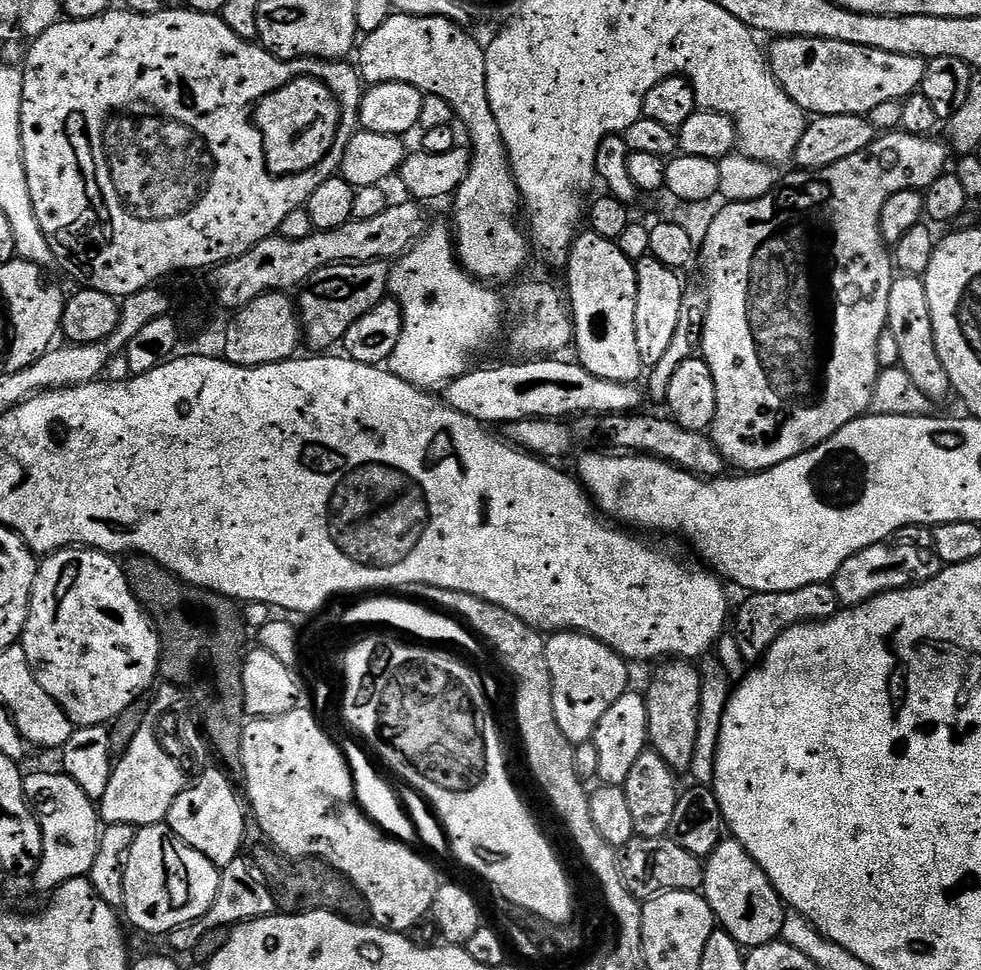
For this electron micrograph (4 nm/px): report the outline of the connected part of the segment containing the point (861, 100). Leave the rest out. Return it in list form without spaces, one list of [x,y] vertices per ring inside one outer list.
[[[782,36],[771,41],[772,45],[767,45],[766,55],[768,66],[771,68],[774,78],[786,90],[786,94],[795,102],[806,114],[813,117],[833,116],[834,114],[854,114],[855,116],[867,116],[874,106],[882,106],[882,102],[903,101],[905,96],[917,91],[924,82],[924,69],[926,61],[922,56],[907,56],[906,54],[890,54],[886,50],[874,50],[866,46],[854,46],[850,42],[838,42],[837,40],[823,40],[822,38],[802,38],[801,36]]]

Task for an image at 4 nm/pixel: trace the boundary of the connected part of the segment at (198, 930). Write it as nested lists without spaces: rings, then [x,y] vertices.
[[[237,858],[234,862],[220,868],[218,894],[214,898],[214,906],[210,906],[210,910],[204,917],[167,933],[166,940],[168,940],[169,946],[173,948],[173,950],[171,949],[173,953],[190,951],[207,932],[214,931],[219,924],[236,926],[241,922],[251,922],[262,916],[271,916],[277,911],[276,897],[272,895],[268,883],[258,875],[255,867],[247,859],[245,860],[244,858]]]

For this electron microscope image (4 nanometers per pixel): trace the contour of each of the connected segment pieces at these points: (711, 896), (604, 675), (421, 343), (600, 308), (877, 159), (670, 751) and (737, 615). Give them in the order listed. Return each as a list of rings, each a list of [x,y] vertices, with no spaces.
[[[725,838],[706,858],[702,895],[716,915],[719,927],[729,932],[745,949],[751,950],[780,940],[786,905],[774,890],[768,875],[735,840]]]
[[[553,632],[547,637],[544,649],[550,678],[553,680],[554,716],[558,727],[571,744],[587,744],[595,737],[598,722],[602,722],[602,714],[606,714],[606,710],[610,710],[610,706],[614,706],[614,702],[618,702],[618,698],[629,691],[629,661],[585,632]]]
[[[429,227],[391,265],[388,290],[399,300],[404,321],[402,338],[398,338],[386,367],[398,378],[425,390],[469,371],[472,355],[499,334],[500,319],[506,316],[506,304],[500,301],[497,289],[477,280],[460,263],[449,229]]]
[[[584,230],[577,235],[568,251],[566,267],[566,300],[572,313],[575,359],[596,378],[636,384],[646,365],[642,362],[642,354],[638,354],[638,334],[634,334],[634,306],[638,294],[635,263],[622,254],[617,241]]]
[[[903,130],[886,132],[877,135],[872,144],[866,146],[866,150],[858,150],[858,154],[842,158],[842,162],[834,162],[834,166],[826,166],[816,172],[792,170],[784,184],[778,185],[773,192],[768,192],[765,196],[753,195],[746,201],[728,203],[714,222],[703,229],[702,256],[704,252],[704,272],[708,275],[708,309],[700,352],[706,366],[710,366],[710,374],[714,374],[714,390],[718,394],[718,410],[714,410],[710,435],[729,465],[737,464],[740,467],[737,469],[750,474],[765,472],[767,468],[778,466],[826,442],[826,438],[838,434],[842,426],[868,412],[870,394],[874,394],[874,382],[881,370],[878,362],[878,338],[888,327],[890,286],[894,279],[894,260],[889,245],[885,244],[880,234],[882,206],[886,206],[890,197],[899,192],[929,188],[939,176],[945,175],[947,168],[944,167],[948,164],[948,156],[950,157],[949,145],[944,142],[939,144],[936,138],[911,136]]]
[[[669,659],[661,663],[644,696],[648,711],[648,742],[651,751],[663,758],[673,770],[691,769],[700,717],[700,674],[691,663]]]
[[[831,583],[811,584],[801,586],[798,590],[782,590],[781,592],[753,592],[745,595],[745,600],[741,602],[740,609],[734,612],[734,628],[736,624],[736,648],[740,651],[740,656],[744,660],[759,662],[764,655],[774,646],[774,642],[788,628],[793,628],[795,624],[810,624],[813,620],[828,620],[841,611],[842,605],[838,594],[832,589]]]

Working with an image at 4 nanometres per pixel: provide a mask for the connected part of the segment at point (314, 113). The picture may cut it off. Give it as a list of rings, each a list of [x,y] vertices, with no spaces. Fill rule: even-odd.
[[[292,80],[262,98],[254,109],[254,119],[262,134],[268,171],[273,176],[293,176],[295,172],[318,166],[336,141],[340,110],[336,96],[320,80]]]

